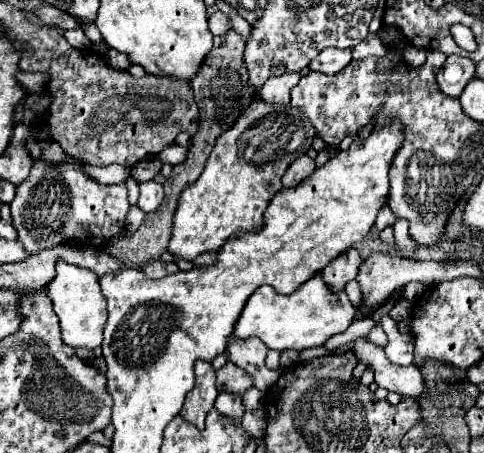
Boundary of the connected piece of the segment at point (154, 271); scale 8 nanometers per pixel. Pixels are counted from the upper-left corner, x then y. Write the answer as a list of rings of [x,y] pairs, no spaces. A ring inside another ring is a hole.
[[[150,261],[142,267],[142,271],[146,273],[146,277],[150,279],[160,279],[160,277],[166,277],[166,275],[172,275],[178,271],[176,263],[164,263],[164,261]]]

